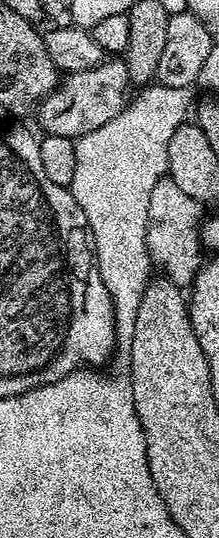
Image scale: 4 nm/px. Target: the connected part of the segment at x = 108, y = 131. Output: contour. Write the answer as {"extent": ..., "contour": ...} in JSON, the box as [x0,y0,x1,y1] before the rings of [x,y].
{"extent":[68,84,191,351],"contour":[[[147,84],[137,91],[138,99],[131,101],[125,110],[108,120],[100,128],[88,132],[76,142],[76,176],[68,188],[76,204],[86,217],[94,248],[94,260],[98,263],[100,280],[110,293],[110,303],[114,308],[114,336],[119,351],[129,351],[132,336],[136,332],[136,312],[140,312],[142,293],[152,282],[150,249],[146,243],[148,220],[148,200],[152,188],[168,170],[168,140],[172,132],[187,121],[186,109],[190,106],[191,87],[168,88],[161,84]]]}

